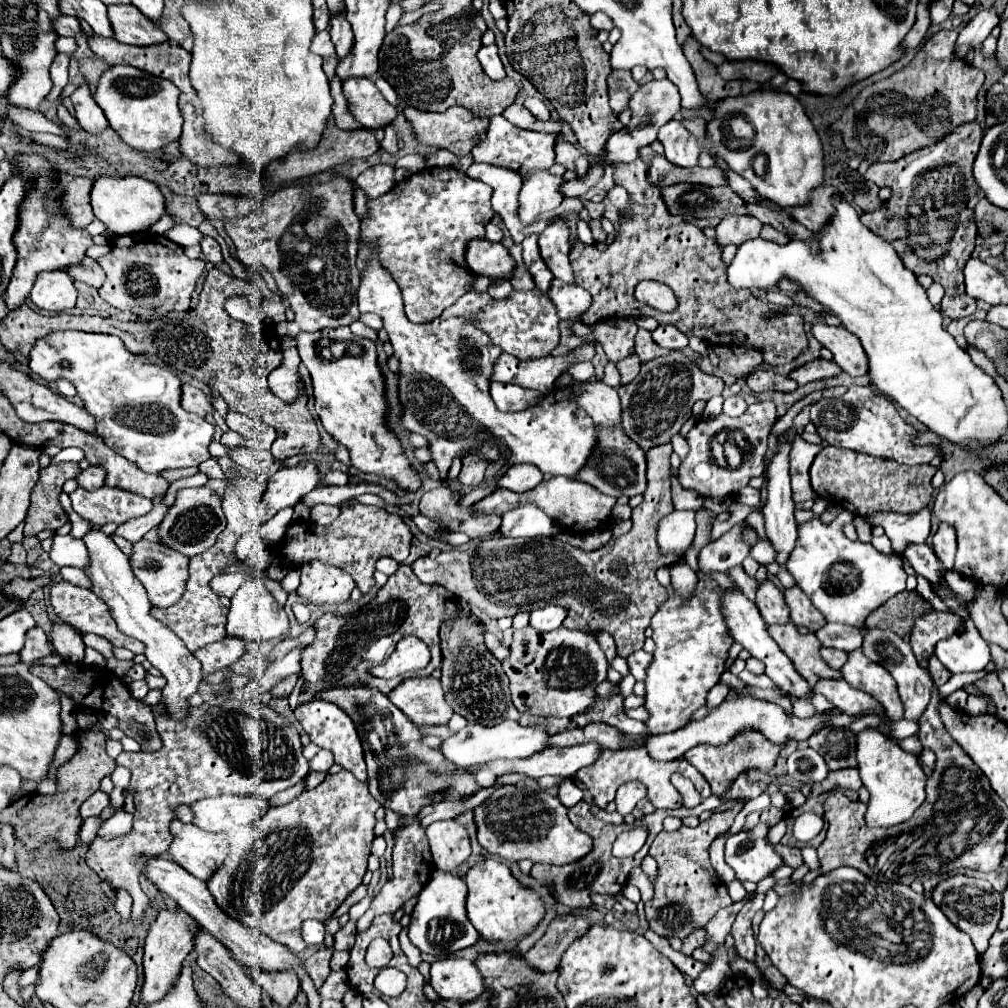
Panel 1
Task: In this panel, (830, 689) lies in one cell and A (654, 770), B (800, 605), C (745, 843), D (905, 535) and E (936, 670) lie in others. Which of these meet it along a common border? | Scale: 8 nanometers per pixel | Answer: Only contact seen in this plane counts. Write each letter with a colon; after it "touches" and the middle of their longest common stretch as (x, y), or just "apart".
A: apart
B: apart
C: apart
D: apart
E: apart

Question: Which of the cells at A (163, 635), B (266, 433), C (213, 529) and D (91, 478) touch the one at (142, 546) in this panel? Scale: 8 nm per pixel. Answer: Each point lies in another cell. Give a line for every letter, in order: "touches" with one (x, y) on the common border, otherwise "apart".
A: touches (132, 569)
B: apart
C: touches (174, 548)
D: apart

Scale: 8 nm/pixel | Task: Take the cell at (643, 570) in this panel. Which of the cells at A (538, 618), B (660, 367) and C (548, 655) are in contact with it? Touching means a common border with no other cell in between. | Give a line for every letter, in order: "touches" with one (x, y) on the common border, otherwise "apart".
A: touches (553, 604)
B: touches (658, 444)
C: touches (579, 630)

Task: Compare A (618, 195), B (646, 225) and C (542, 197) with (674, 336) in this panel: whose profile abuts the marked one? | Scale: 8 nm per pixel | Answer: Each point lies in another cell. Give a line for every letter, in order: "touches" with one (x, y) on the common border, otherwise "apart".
A: apart
B: touches (682, 332)
C: apart

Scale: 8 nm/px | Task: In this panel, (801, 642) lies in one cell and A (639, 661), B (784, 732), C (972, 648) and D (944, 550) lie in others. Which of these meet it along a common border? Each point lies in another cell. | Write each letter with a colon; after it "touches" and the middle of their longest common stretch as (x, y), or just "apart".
A: apart
B: apart
C: apart
D: apart

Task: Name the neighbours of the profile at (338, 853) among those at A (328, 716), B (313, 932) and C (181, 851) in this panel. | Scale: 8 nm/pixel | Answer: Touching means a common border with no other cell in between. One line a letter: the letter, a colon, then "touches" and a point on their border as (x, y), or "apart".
A: touches (354, 775)
B: touches (300, 928)
C: touches (213, 872)

